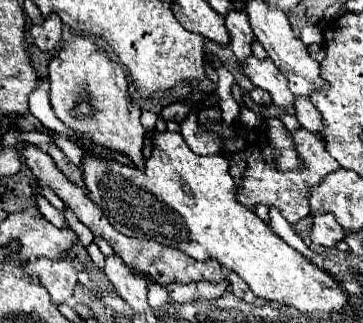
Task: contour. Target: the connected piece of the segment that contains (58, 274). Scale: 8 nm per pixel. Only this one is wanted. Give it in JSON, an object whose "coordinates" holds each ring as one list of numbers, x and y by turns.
{"coordinates":[[38,258,36,262,26,262,24,268,28,274,38,276,42,286,50,292,52,302,58,306,62,302,72,300,78,268,84,270,84,264,80,260,44,260,44,258]]}

